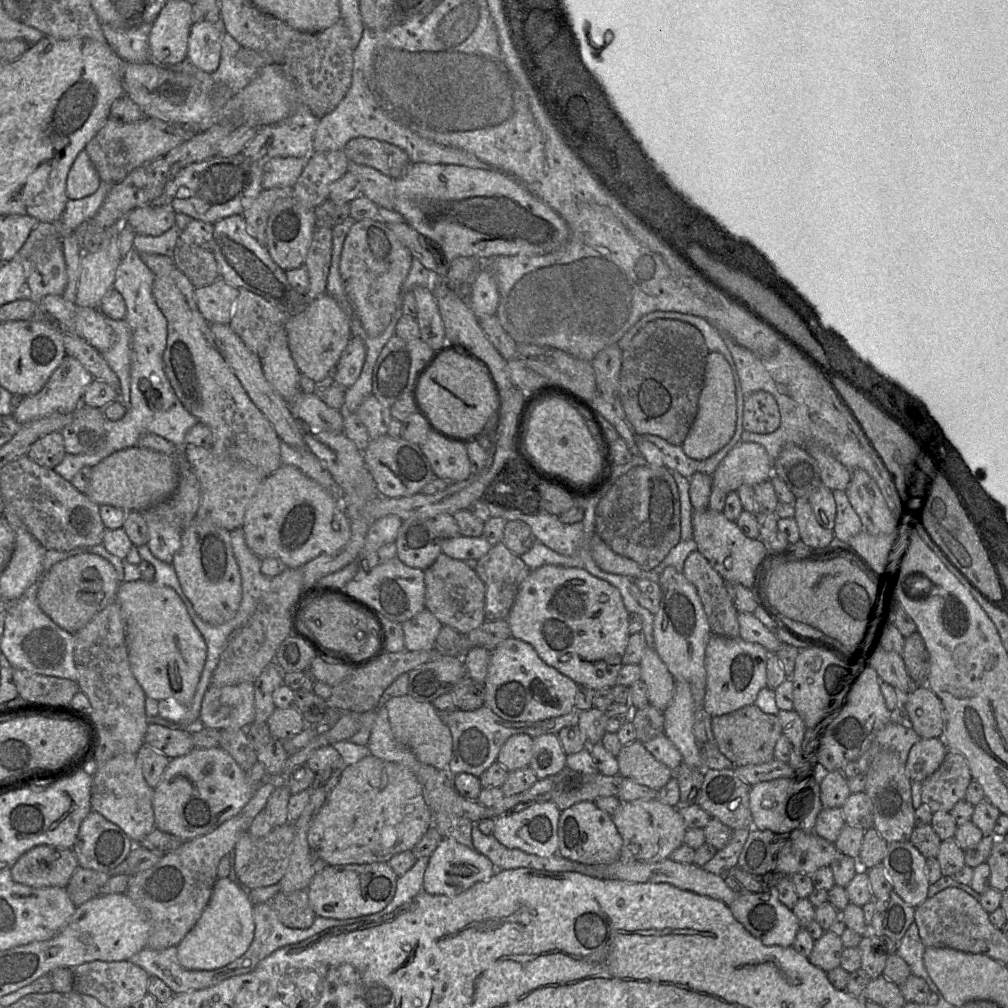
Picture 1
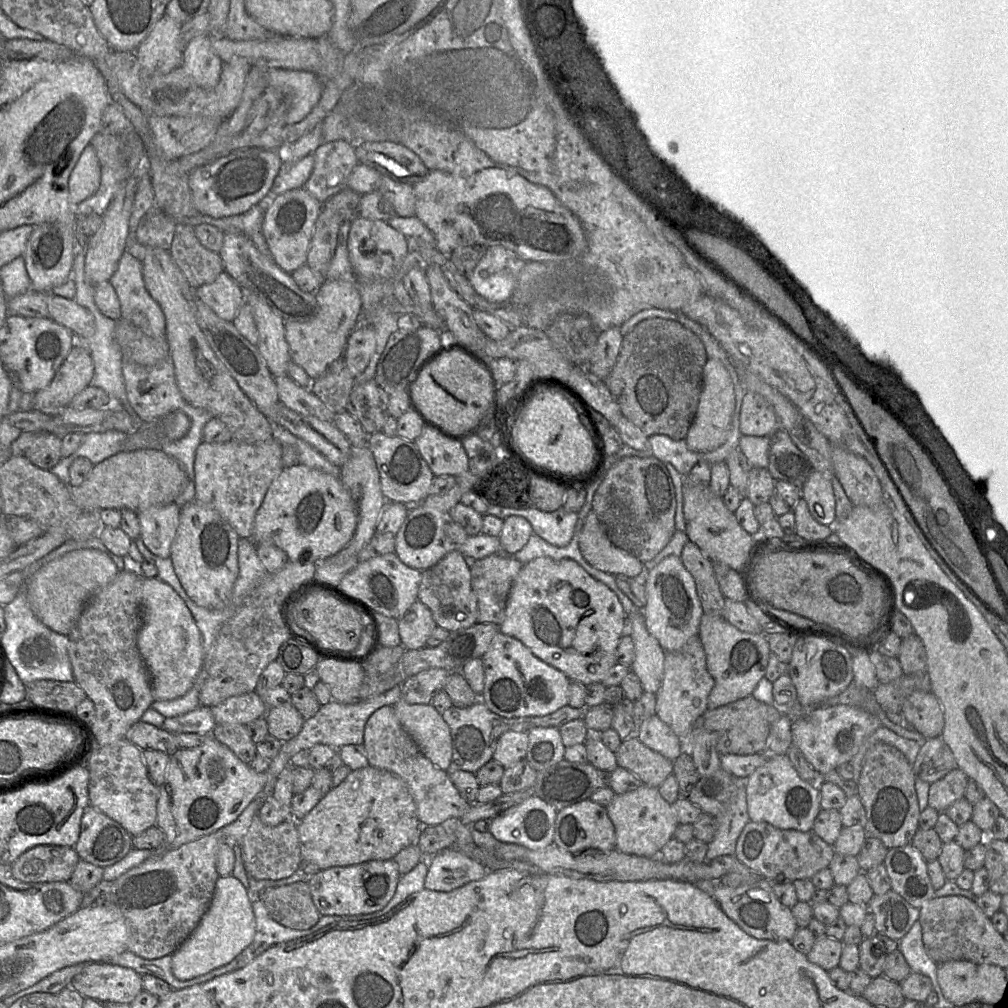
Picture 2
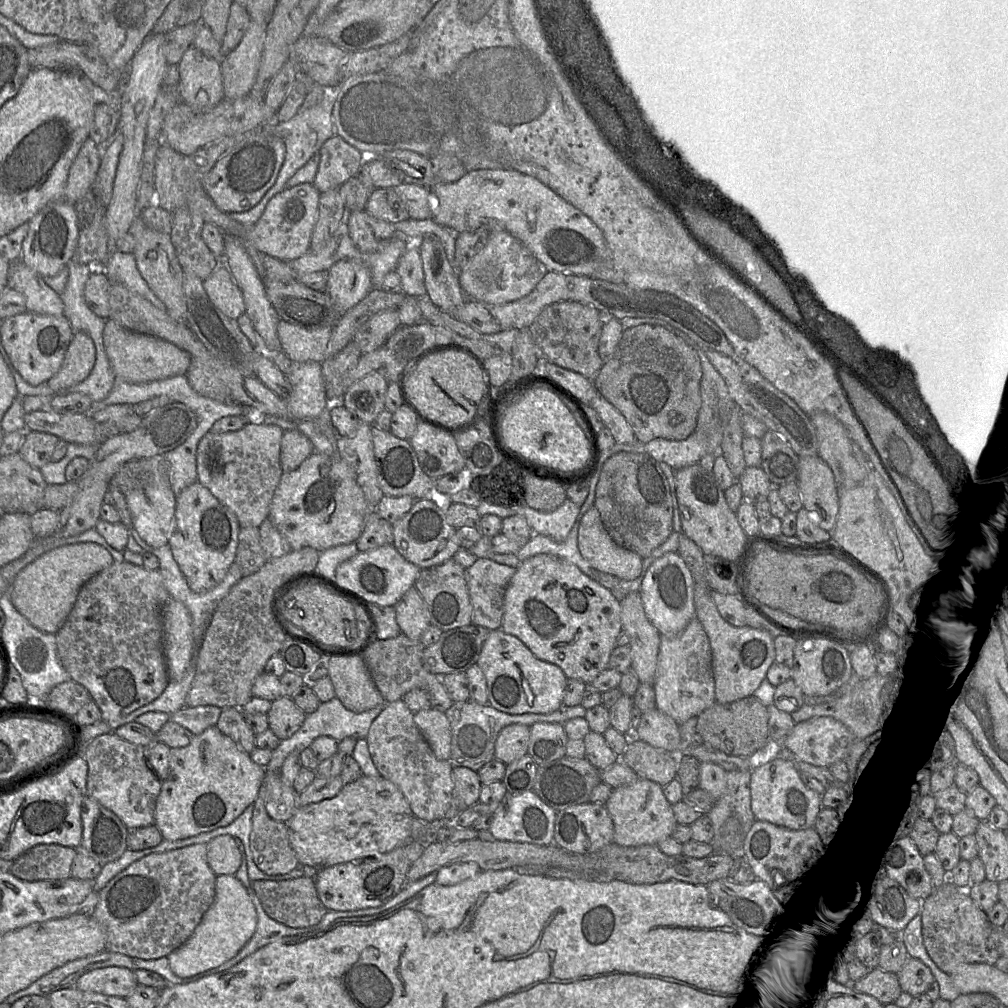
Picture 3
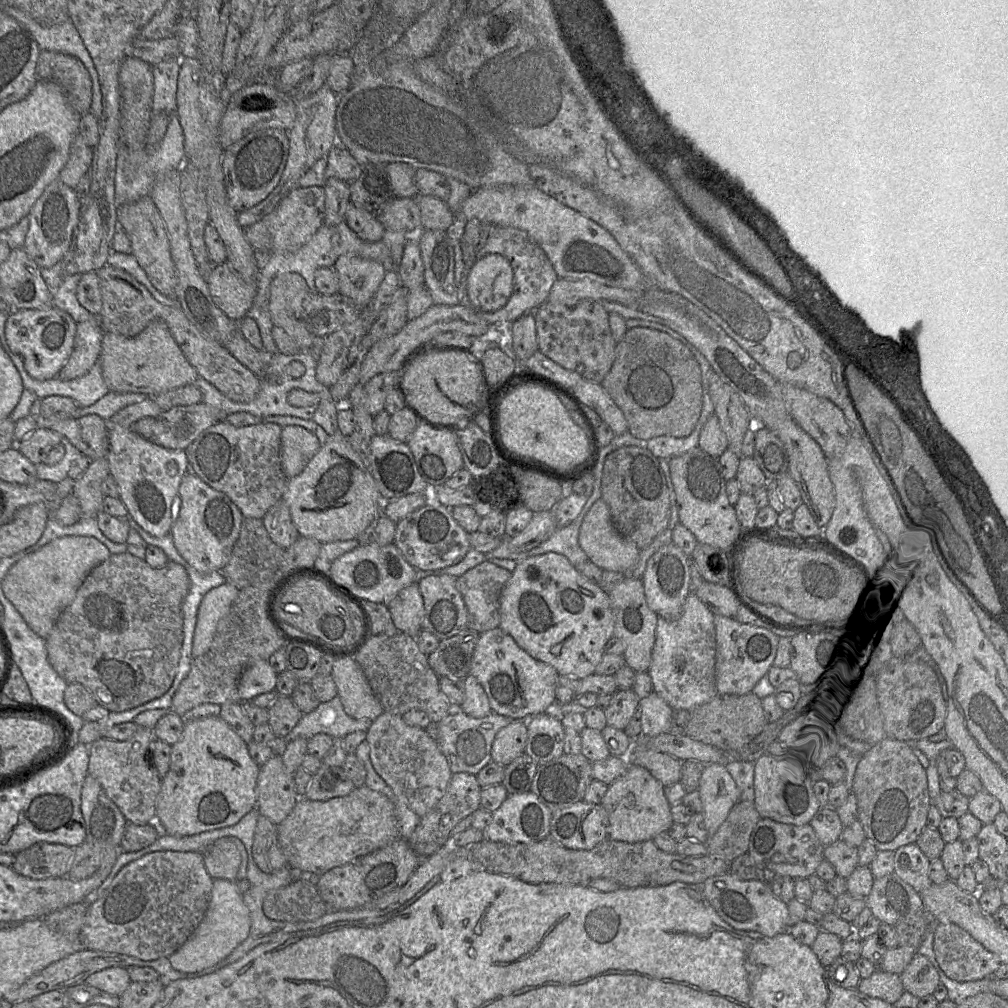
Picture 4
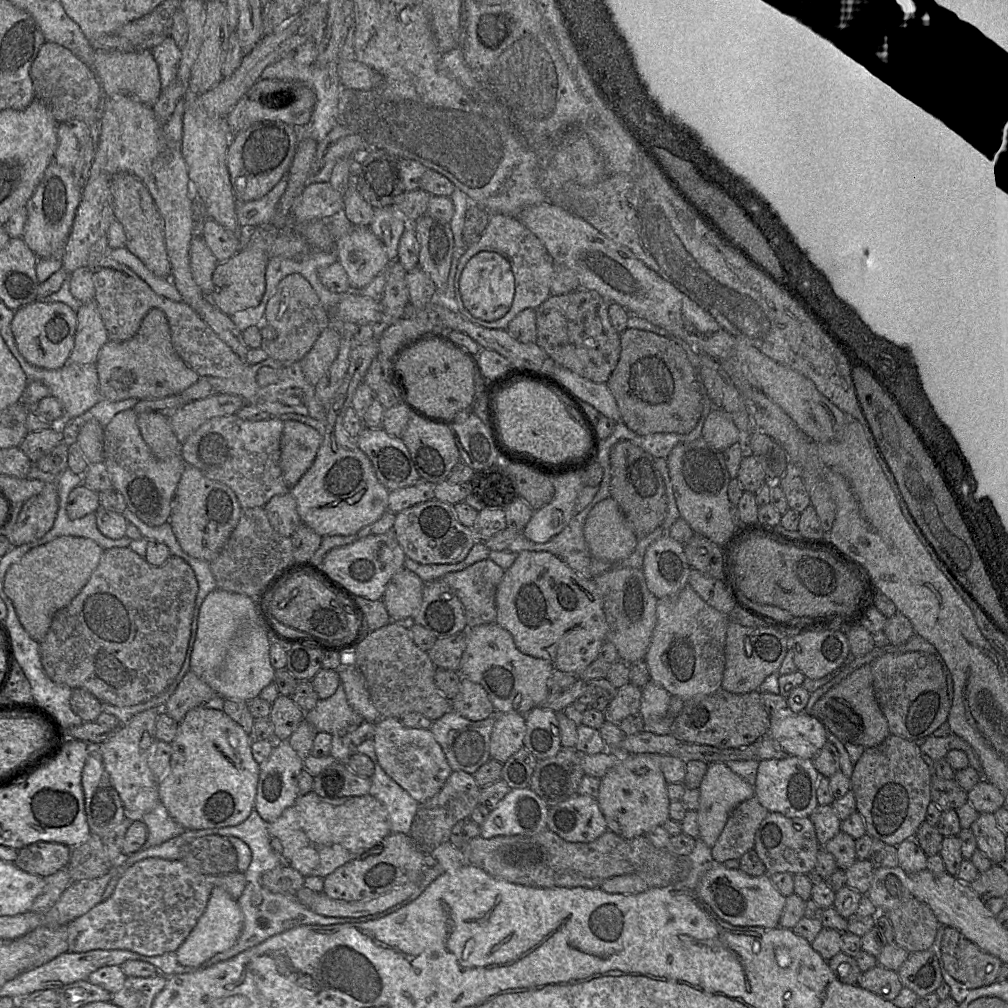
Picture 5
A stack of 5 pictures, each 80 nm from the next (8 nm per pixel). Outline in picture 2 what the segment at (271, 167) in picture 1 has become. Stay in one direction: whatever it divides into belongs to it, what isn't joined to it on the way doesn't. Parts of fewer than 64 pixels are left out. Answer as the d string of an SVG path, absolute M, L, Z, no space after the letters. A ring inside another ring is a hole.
M313 154L293 164L284 164L275 177L269 194L276 197L287 191L303 187L309 179L314 166Z

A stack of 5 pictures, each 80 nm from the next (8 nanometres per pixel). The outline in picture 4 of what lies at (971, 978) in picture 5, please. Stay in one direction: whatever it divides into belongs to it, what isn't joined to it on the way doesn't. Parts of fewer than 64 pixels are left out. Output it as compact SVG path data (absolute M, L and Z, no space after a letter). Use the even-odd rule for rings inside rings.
M949 922L937 923L934 931L933 951L941 970L948 978L957 982L991 978L1001 965L995 954L985 949L964 929Z

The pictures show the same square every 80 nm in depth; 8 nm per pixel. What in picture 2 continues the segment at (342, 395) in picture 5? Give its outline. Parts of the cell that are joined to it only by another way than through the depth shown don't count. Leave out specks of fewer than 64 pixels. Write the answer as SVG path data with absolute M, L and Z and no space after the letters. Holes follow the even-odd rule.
M305 465L284 467L272 482L259 507L251 539L255 544L272 543L282 549L289 561L319 563L339 553L351 541L357 526L357 506L341 480Z

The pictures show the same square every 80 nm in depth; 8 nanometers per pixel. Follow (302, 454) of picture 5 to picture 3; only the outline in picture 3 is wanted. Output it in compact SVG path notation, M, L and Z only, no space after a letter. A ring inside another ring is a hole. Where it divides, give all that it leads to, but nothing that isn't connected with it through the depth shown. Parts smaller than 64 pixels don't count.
M298 429L284 431L280 451L283 473L296 470L313 453L313 443L305 434Z

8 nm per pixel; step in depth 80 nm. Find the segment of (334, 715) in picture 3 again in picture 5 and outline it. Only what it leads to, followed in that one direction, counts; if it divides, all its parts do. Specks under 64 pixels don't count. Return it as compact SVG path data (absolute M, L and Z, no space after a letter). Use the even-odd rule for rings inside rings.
M340 683L332 696L325 700L319 699L315 708L305 713L304 719L312 724L317 732L327 732L329 734L333 734L343 728L356 729L364 722L363 717L349 705L342 683Z

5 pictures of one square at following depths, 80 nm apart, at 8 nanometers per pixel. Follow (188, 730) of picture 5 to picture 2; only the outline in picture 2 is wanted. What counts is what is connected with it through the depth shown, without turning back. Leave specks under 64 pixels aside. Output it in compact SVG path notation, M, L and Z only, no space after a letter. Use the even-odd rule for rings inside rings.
M212 734L199 746L180 748L169 755L169 763L165 772L165 780L159 786L157 801L158 826L165 834L168 848L176 848L208 835L234 821L246 806L261 792L269 775L265 772L256 772L249 764L240 760L225 744L219 742Z

